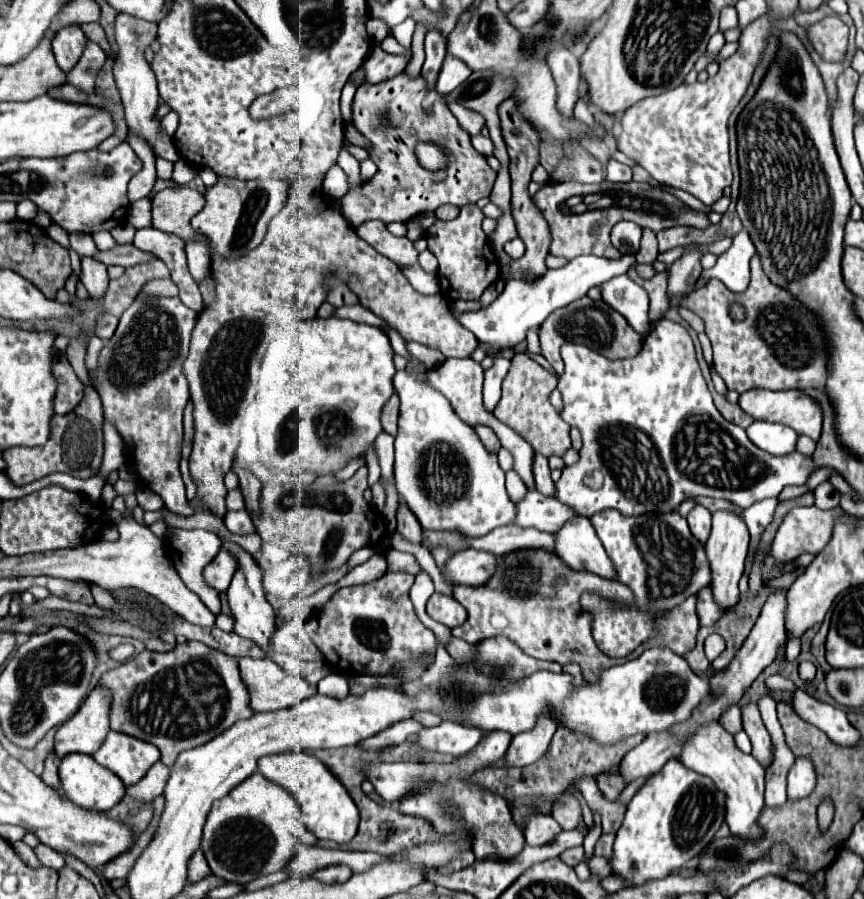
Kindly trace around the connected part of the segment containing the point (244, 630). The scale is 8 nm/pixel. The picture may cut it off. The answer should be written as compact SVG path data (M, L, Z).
M223 540L223 546L227 546L227 550L231 550L239 558L239 570L235 572L235 578L231 580L231 586L227 588L229 606L231 606L231 612L235 616L235 634L255 642L265 652L267 658L275 658L275 652L269 646L271 636L275 632L275 612L273 612L271 604L265 600L265 590L263 590L263 584L261 584L261 578L263 578L261 568L251 558L251 554L247 554L237 544Z

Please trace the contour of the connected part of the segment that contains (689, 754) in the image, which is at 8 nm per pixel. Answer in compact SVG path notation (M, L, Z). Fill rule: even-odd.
M711 722L707 726L701 726L693 738L687 740L681 752L681 762L695 770L697 774L703 774L715 782L715 786L725 794L725 822L731 830L731 836L737 836L741 840L759 842L765 832L757 824L761 810L765 806L763 802L763 790L765 790L765 768L759 766L759 762L751 754L743 754L729 732L719 722Z

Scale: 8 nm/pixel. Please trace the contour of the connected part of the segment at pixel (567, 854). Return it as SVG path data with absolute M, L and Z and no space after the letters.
M577 846L577 848L565 850L559 858L561 858L567 866L577 866L579 862L583 862L583 860L585 860L585 850L583 850L583 846Z

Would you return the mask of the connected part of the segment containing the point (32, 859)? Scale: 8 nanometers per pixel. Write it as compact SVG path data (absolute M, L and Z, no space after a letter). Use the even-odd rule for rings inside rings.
M16 842L12 844L12 847L20 858L29 866L41 866L34 849L26 845L24 842Z

